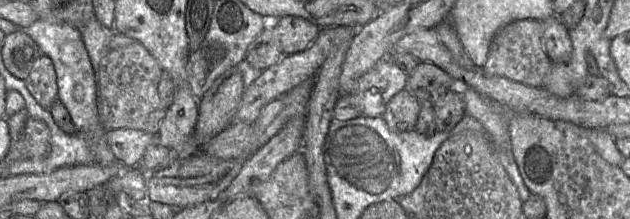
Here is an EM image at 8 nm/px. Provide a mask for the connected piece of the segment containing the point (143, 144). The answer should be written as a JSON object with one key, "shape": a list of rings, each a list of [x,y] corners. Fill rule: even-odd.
{"shape":[[[110,129],[105,139],[116,160],[127,167],[140,166],[145,150],[154,135],[136,129]]]}

